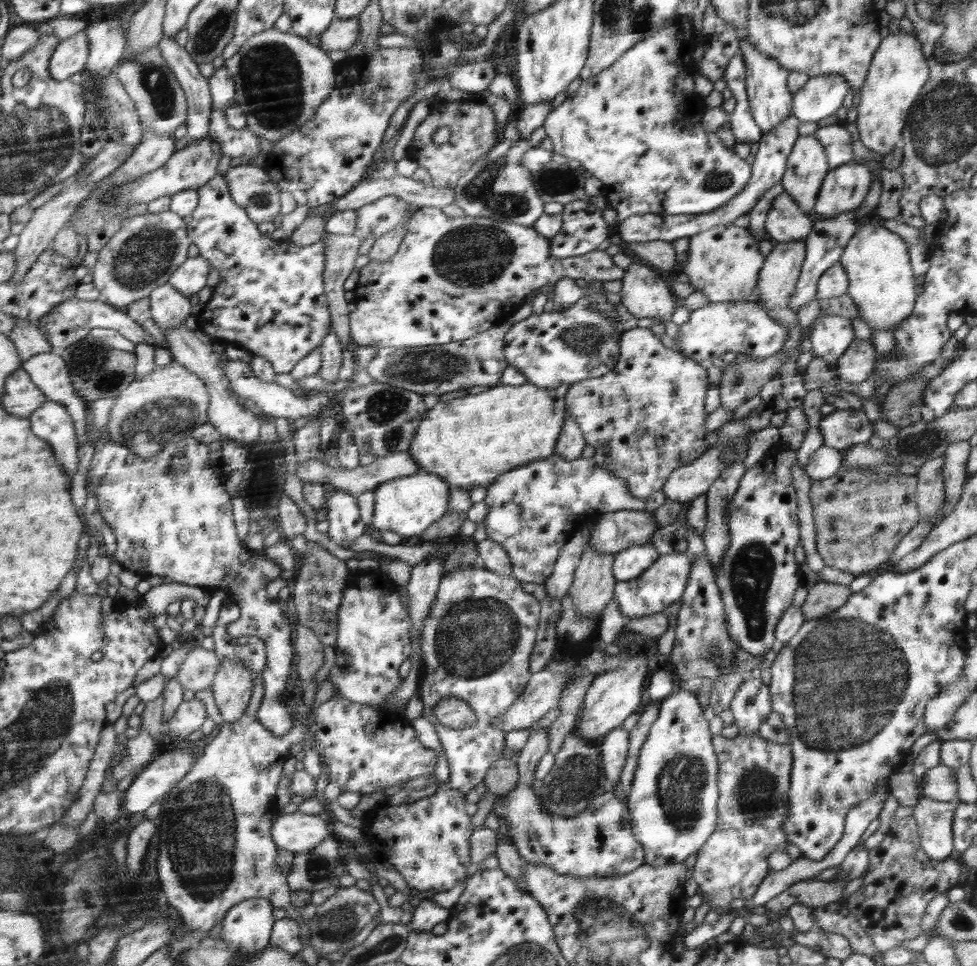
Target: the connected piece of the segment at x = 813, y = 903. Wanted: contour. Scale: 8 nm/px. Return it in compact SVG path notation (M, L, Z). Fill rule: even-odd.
M800 881L772 898L767 907L777 911L789 910L795 905L803 905L812 909L842 901L846 885L839 881Z

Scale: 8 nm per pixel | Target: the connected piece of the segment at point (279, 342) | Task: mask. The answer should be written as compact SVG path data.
M218 173L206 186L200 188L199 192L201 201L199 207L192 215L191 223L189 223L190 236L193 238L193 243L199 247L200 254L205 256L209 262L212 262L212 268L219 271L221 278L221 282L218 284L218 287L215 288L209 302L204 306L199 316L201 330L208 333L213 338L224 338L224 340L230 340L230 342L240 342L240 346L244 346L244 349L249 351L252 355L265 357L266 360L272 364L275 374L290 372L290 370L298 364L298 360L302 360L306 354L310 354L312 350L319 348L320 344L322 344L322 340L326 339L326 334L330 332L329 300L326 300L327 296L324 296L325 292L322 292L322 276L320 276L326 266L326 246L324 242L318 240L318 242L314 244L297 245L292 243L290 238L274 240L270 238L269 235L262 236L262 234L256 230L256 223L250 220L246 208L234 201L229 181L225 175Z

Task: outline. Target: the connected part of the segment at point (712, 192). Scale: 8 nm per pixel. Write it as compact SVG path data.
M681 18L679 21L672 23L667 30L656 31L648 35L644 41L622 55L621 59L614 63L612 67L606 68L605 71L599 72L590 78L582 79L576 94L565 99L558 107L553 108L541 126L551 140L554 153L562 154L570 160L577 161L578 164L590 172L591 176L602 181L601 194L606 198L610 207L616 210L618 222L622 222L630 216L636 216L636 214L693 215L716 211L718 208L726 206L730 199L744 191L752 178L752 165L740 158L734 149L724 147L715 133L706 132L702 129L702 116L710 108L704 102L692 102L694 96L696 96L696 92L694 92L696 77L692 76L694 72L692 72L692 56L690 54L694 52L695 48L690 48L690 40L695 40L697 43L702 42L700 32L691 29L687 18Z

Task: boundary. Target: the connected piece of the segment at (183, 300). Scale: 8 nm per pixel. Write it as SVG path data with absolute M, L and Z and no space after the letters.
M170 282L156 288L150 298L153 319L164 333L182 328L193 315L196 300L188 298Z

